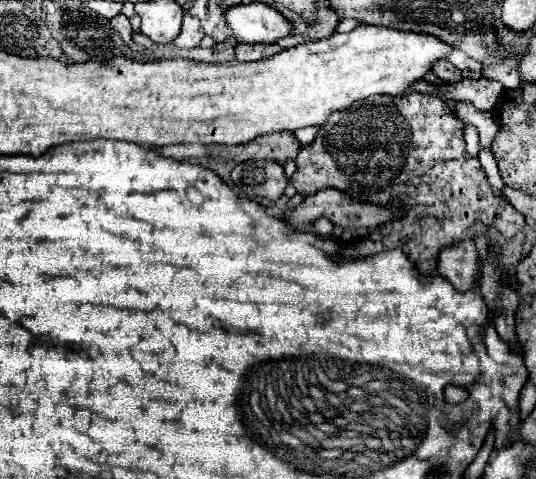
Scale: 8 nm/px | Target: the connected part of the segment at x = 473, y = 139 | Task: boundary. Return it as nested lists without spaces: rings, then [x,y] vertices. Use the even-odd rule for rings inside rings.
[[[467,125],[465,129],[465,143],[467,143],[467,153],[477,159],[479,157],[479,137],[473,125]]]

